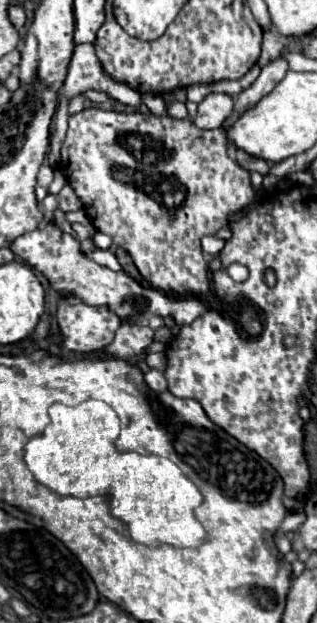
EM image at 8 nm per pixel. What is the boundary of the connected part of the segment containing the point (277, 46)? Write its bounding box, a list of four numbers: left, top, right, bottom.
[257,32,283,66]

